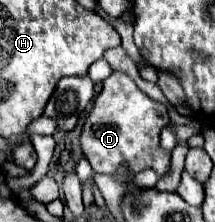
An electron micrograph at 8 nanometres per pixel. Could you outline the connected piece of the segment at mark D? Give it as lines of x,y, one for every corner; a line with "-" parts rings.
115,70
107,80
103,80
103,88
83,124
83,156
97,174
115,174
121,166
127,166
131,174
151,168
159,178
163,178
171,172
171,152
165,152
159,142
161,128
167,124
167,108
141,92
125,72

